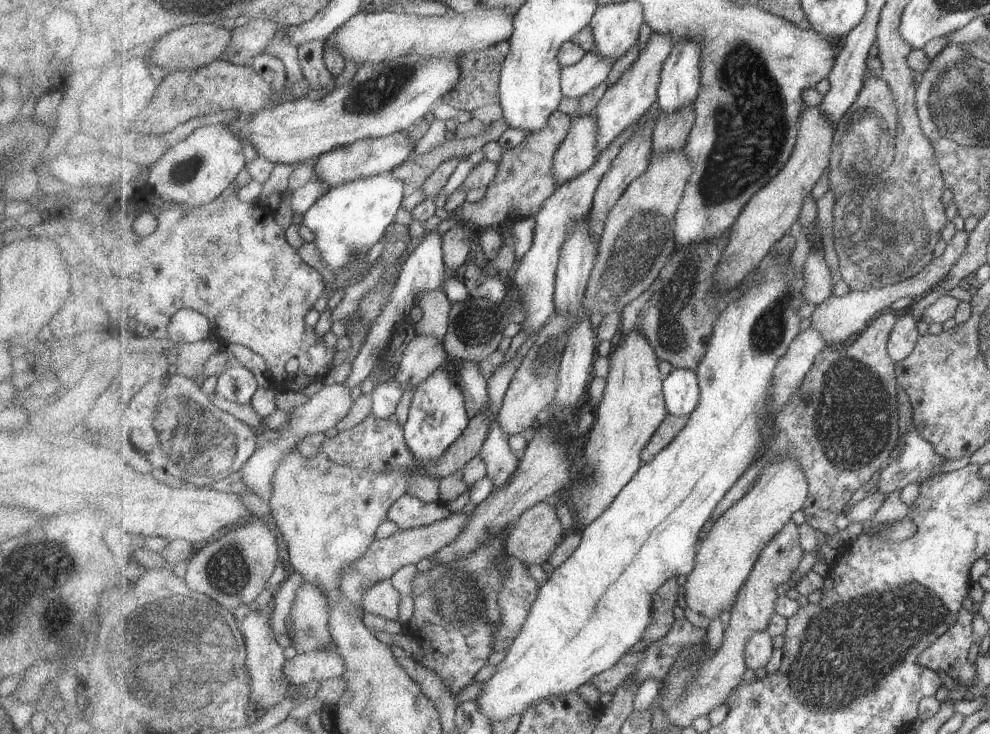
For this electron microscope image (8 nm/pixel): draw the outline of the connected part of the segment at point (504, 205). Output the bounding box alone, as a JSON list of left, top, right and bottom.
[448,111,572,231]

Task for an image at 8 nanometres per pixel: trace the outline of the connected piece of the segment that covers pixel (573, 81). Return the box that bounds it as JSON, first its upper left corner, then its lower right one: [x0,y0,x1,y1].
[562,53,613,99]

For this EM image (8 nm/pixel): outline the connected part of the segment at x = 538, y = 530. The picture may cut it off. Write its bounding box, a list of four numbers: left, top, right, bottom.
[505,500,567,566]

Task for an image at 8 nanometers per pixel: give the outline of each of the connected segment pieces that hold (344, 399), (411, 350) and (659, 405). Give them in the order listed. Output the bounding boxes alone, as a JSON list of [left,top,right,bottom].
[[239,384,355,502],[395,335,448,391],[568,331,670,530]]

